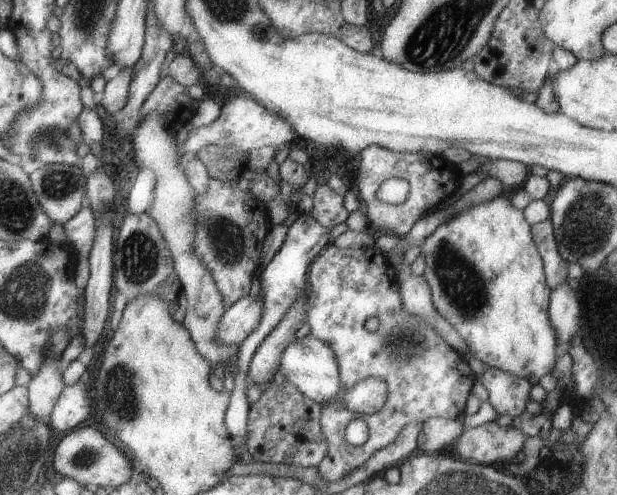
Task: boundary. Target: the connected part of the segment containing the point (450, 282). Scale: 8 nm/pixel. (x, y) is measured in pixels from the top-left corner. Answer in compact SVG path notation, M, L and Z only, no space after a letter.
M508 194L492 197L487 201L470 205L449 217L446 217L441 224L438 224L431 235L427 236L422 244L420 244L420 253L423 254L425 260L425 269L423 277L428 284L431 299L434 308L437 310L446 322L460 334L460 336L468 343L470 350L473 352L474 358L478 359L484 366L497 368L498 370L510 373L520 378L536 377L539 379L542 375L551 372L550 368L553 365L554 359L558 356L559 351L557 342L554 336L554 331L550 326L548 318L549 296L551 288L546 284L545 274L543 271L543 262L538 254L536 245L531 237L530 225L524 218L520 209L514 208L510 202Z

